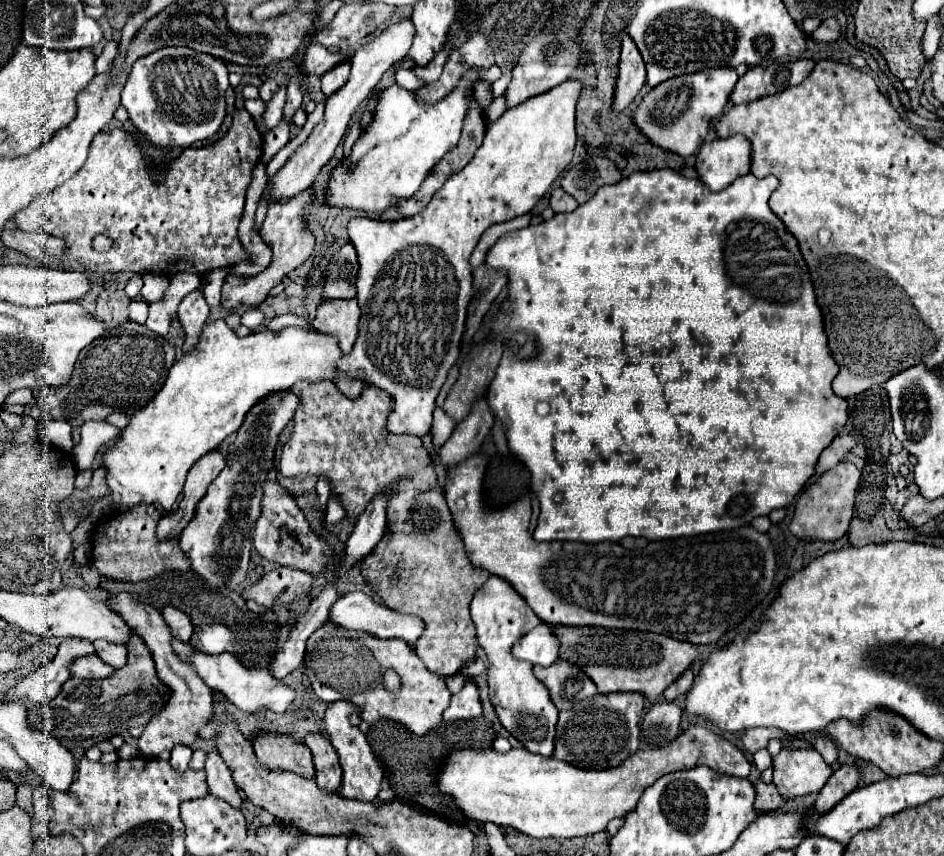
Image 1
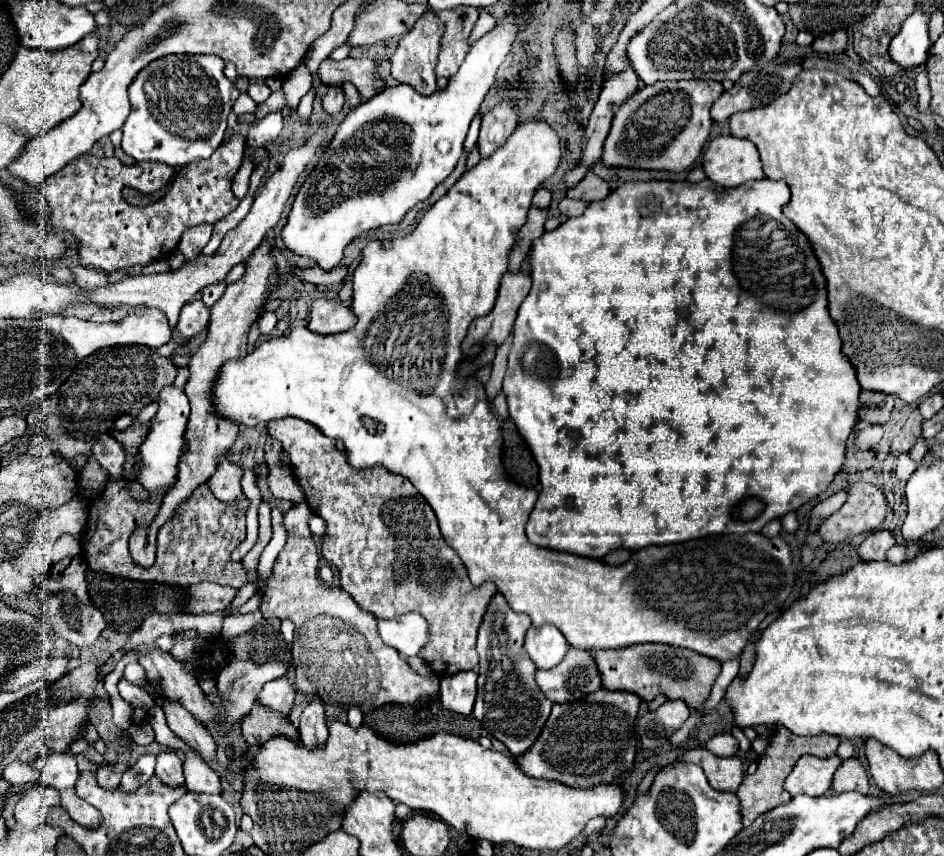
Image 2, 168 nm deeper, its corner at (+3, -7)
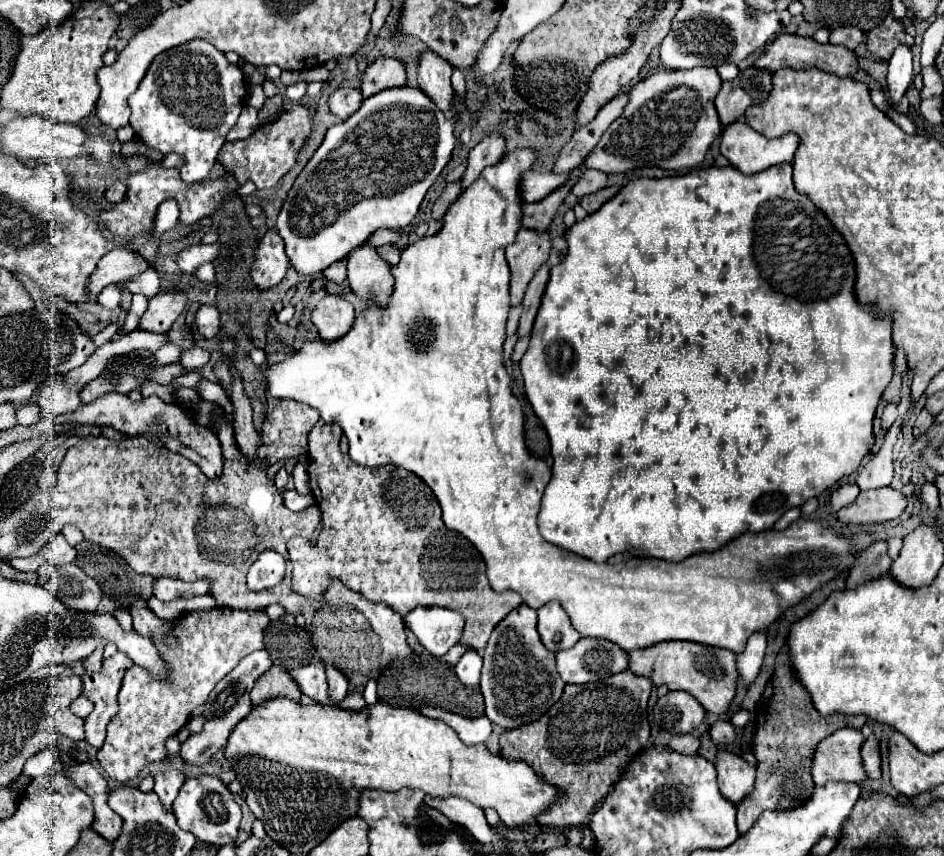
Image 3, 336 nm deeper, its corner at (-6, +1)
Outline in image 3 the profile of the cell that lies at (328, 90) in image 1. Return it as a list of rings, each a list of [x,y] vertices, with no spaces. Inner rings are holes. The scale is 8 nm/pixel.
[[[337,88],[329,96],[329,110],[339,116],[341,120],[347,120],[349,114],[353,114],[361,106],[361,90],[359,88]]]

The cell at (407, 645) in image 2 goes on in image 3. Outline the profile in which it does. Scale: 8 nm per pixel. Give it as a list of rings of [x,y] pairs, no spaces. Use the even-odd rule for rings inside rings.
[[[437,606],[413,608],[403,620],[431,656],[443,656],[455,646],[465,624],[459,612]]]

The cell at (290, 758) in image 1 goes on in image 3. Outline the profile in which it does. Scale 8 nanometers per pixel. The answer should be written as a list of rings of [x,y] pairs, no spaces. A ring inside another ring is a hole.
[[[273,666],[261,680],[255,682],[251,690],[253,706],[261,706],[271,698],[289,698],[293,702],[301,702],[301,692],[297,690],[297,684],[281,666]]]

